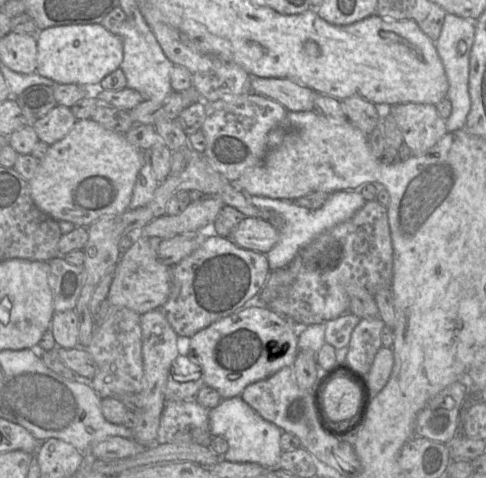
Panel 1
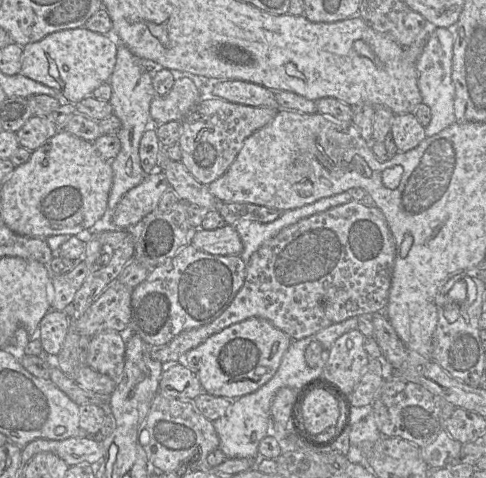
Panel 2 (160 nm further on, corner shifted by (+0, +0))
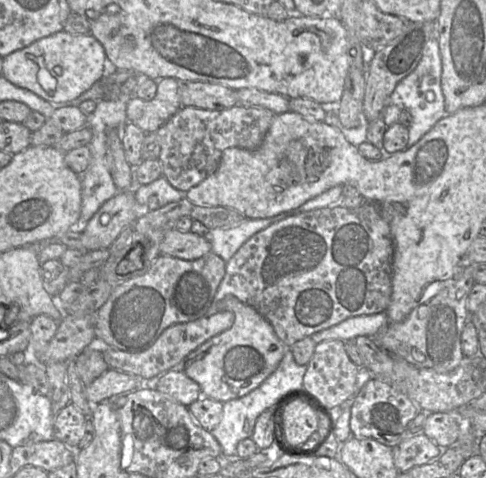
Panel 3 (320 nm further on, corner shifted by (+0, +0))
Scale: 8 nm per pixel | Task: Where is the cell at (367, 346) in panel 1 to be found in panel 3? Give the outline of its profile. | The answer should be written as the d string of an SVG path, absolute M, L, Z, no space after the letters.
M327 340L317 343L312 358L307 364L307 370L303 378L303 388L299 388L305 396L313 400L318 407L325 413L333 414L334 408L339 407L345 400L354 393L359 367L355 365L346 353L345 341Z

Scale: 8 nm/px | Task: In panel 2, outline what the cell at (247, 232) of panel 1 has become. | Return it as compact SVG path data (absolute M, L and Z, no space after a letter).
M234 225L216 230L197 229L193 231L190 244L200 251L212 255L240 255L243 244Z

